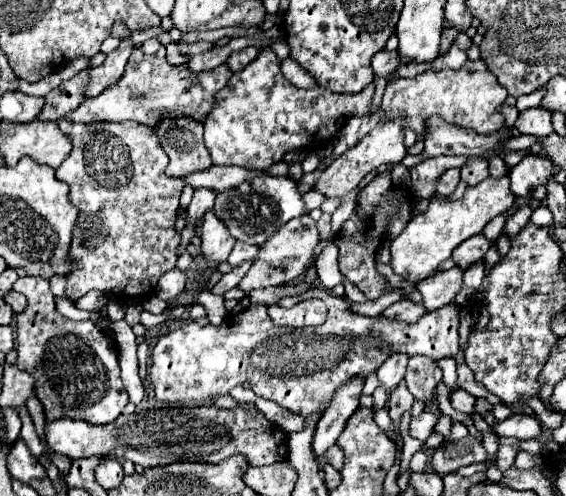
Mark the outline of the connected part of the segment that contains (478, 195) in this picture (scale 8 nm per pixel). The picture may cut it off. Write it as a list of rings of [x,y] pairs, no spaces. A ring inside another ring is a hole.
[[[486,178],[478,186],[468,186],[466,196],[456,202],[438,202],[432,200],[426,214],[414,216],[408,226],[400,232],[398,238],[392,240],[390,252],[392,270],[408,284],[418,284],[434,274],[438,274],[438,266],[448,260],[454,248],[466,238],[480,234],[484,226],[498,214],[506,212],[514,206],[514,194],[510,194],[508,178]]]

